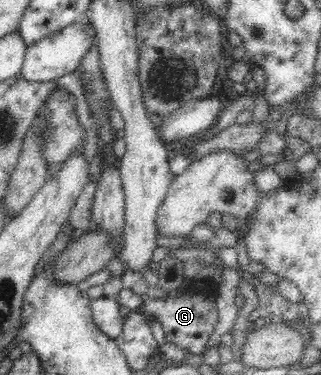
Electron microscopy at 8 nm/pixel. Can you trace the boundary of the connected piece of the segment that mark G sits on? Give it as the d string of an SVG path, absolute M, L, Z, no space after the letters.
M207 277L186 278L190 285L179 295L172 295L169 299L145 299L136 313L144 316L145 320L151 324L158 321L164 329L166 340L174 345L179 345L188 349L190 353L202 353L205 351L204 345L216 327L218 322L218 311L216 290L219 285L216 280Z

